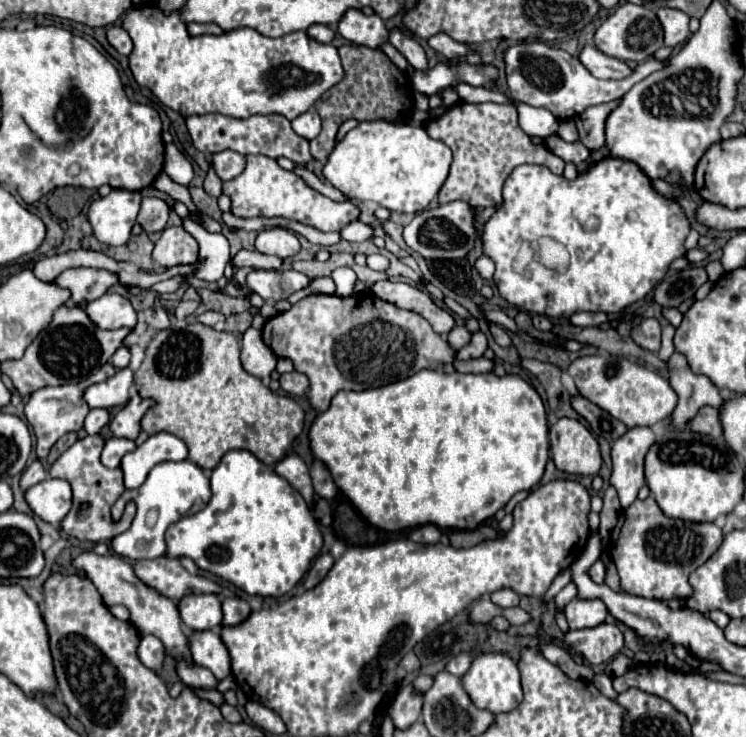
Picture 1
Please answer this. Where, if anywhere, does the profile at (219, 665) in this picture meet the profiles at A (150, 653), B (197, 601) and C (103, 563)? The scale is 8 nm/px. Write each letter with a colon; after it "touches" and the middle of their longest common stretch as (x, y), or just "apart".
A: apart
B: touches (204, 630)
C: touches (188, 645)

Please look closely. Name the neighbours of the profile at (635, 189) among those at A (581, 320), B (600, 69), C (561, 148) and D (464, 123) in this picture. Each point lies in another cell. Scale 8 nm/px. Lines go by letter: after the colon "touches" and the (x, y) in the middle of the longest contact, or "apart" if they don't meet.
A: touches (589, 311)
B: apart
C: touches (587, 169)
D: touches (525, 164)

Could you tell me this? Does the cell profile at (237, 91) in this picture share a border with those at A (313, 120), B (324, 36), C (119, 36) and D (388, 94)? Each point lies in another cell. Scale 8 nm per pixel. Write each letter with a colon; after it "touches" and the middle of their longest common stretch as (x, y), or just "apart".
A: touches (301, 113)
B: touches (315, 39)
C: touches (129, 37)
D: touches (336, 82)

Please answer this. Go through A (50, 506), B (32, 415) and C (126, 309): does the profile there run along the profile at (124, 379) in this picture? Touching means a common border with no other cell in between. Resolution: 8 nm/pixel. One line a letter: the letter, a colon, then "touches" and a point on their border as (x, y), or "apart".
A: apart
B: touches (93, 384)
C: apart

